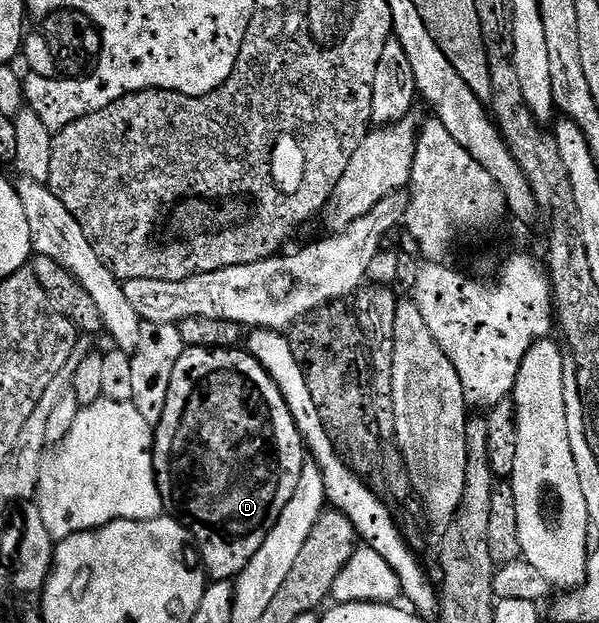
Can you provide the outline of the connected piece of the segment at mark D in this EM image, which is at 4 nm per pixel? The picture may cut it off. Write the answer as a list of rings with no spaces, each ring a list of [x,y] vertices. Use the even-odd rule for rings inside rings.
[[[186,347],[182,357],[174,368],[174,375],[170,380],[170,389],[166,398],[165,412],[162,413],[160,423],[154,427],[154,442],[152,445],[152,460],[156,470],[156,484],[162,493],[165,504],[172,507],[177,516],[188,515],[187,522],[201,523],[200,535],[204,538],[204,544],[198,550],[199,558],[202,560],[202,567],[213,580],[232,581],[239,575],[246,565],[262,549],[262,541],[274,529],[278,517],[282,517],[282,509],[290,505],[290,499],[294,497],[294,491],[298,489],[298,481],[302,477],[302,469],[306,462],[306,444],[296,427],[294,417],[288,408],[288,402],[284,400],[280,386],[268,375],[267,369],[263,367],[252,355],[244,349],[233,349],[231,347]]]

